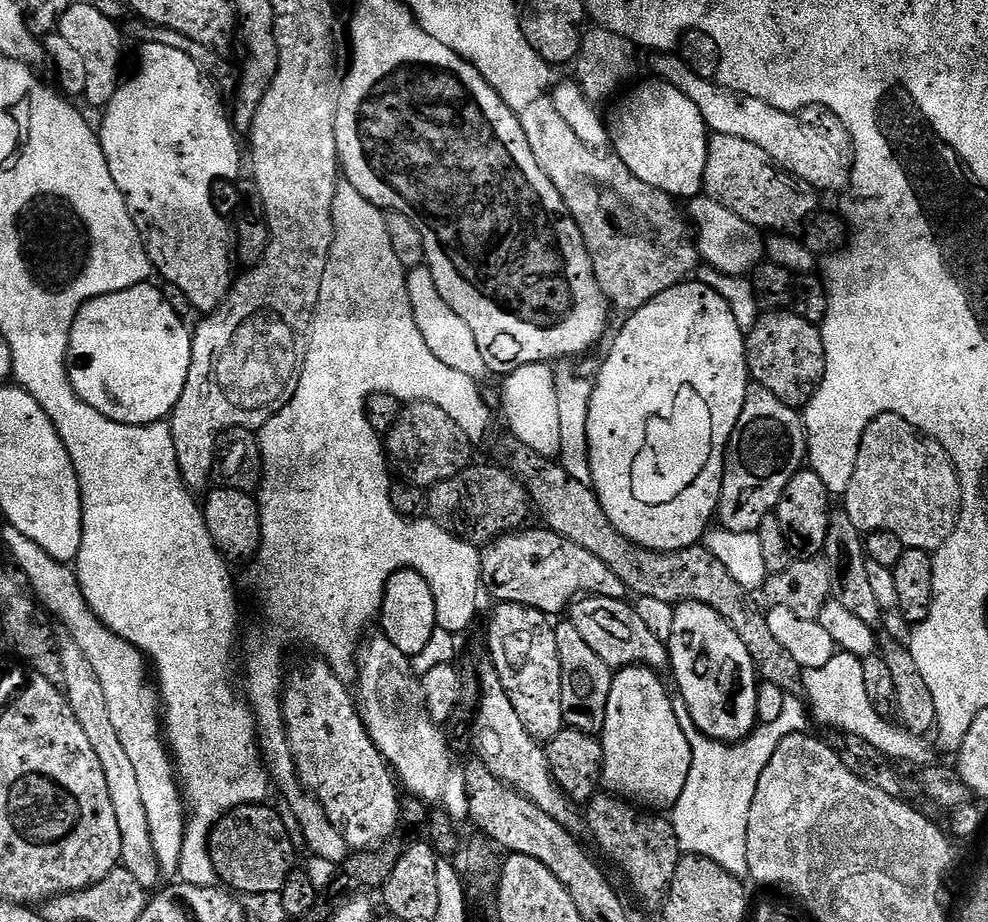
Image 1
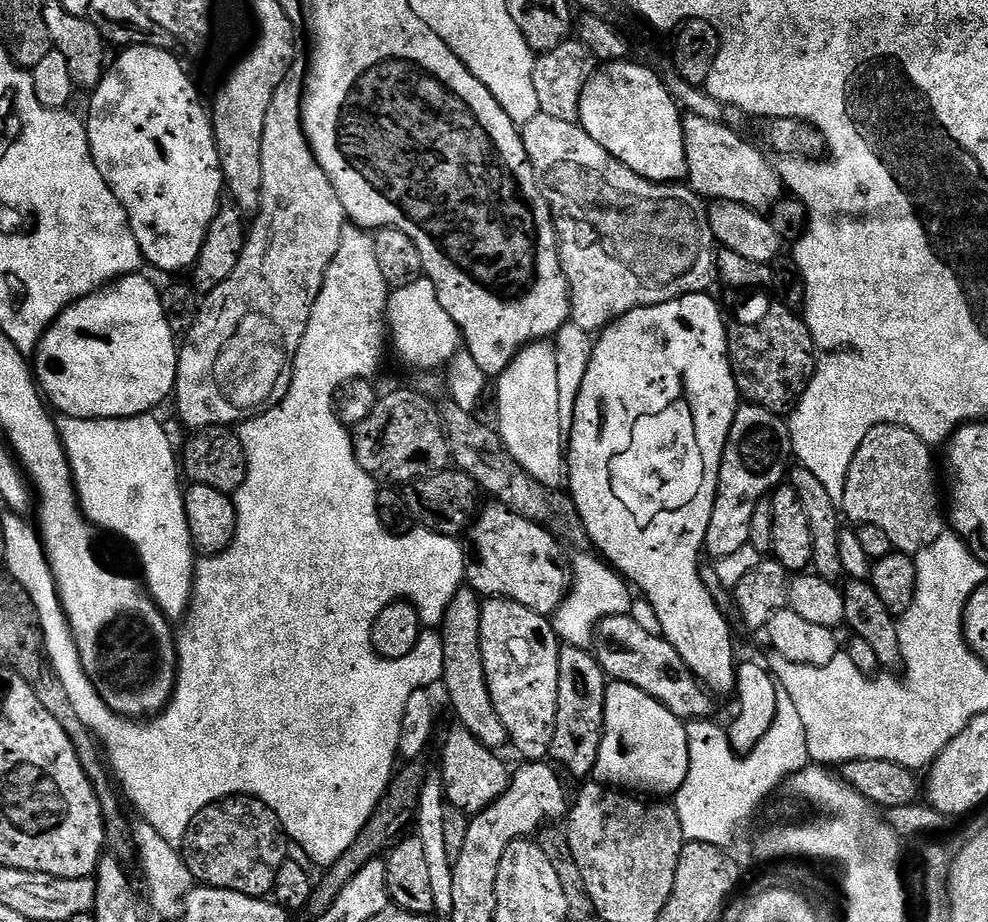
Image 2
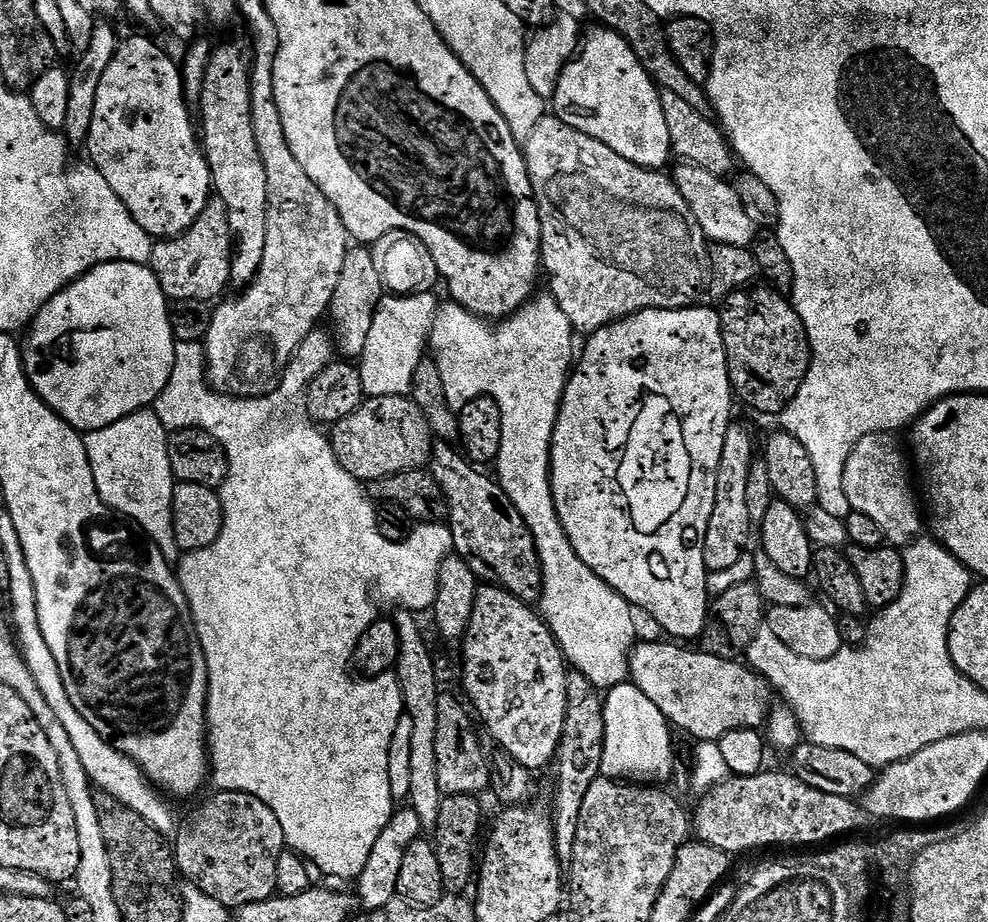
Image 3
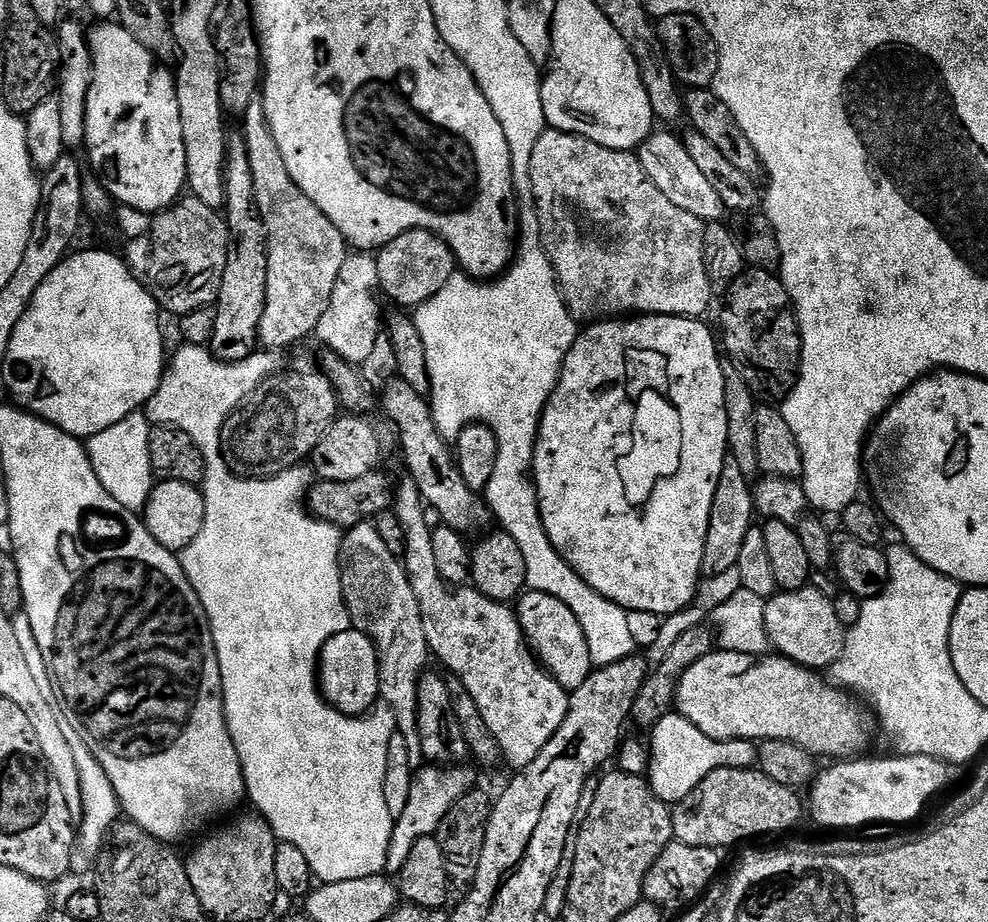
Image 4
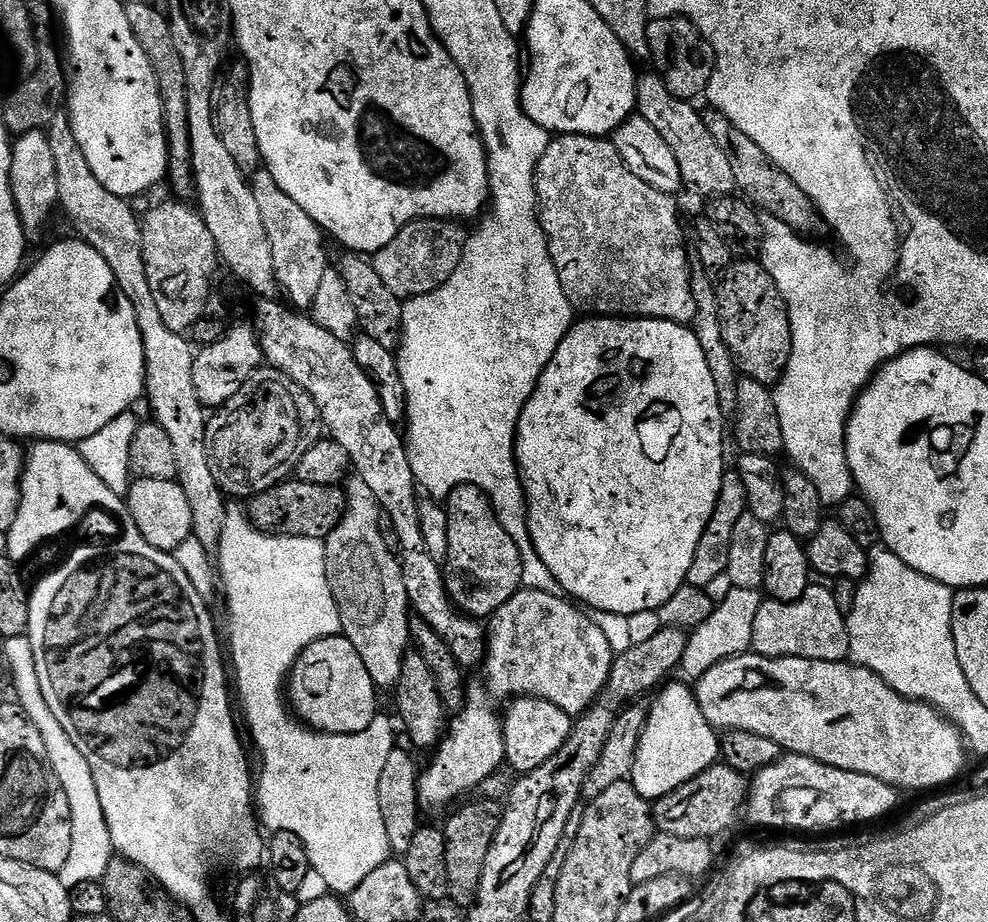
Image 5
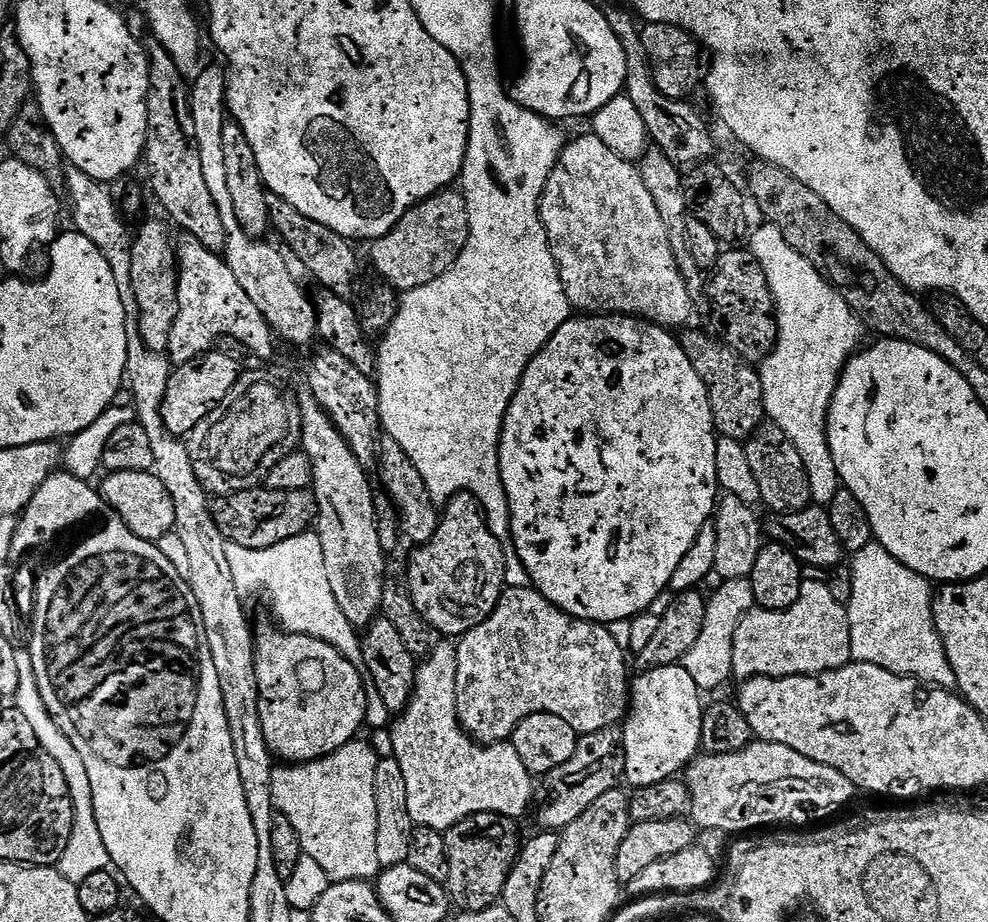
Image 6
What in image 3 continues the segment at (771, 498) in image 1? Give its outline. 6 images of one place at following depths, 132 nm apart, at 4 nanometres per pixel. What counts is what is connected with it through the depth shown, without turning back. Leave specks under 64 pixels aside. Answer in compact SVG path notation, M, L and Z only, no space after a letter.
M733 422L728 426L726 442L722 446L722 462L718 462L718 482L714 494L714 514L710 514L710 526L706 530L704 543L704 561L709 573L727 570L749 551L748 543L754 540L754 525L750 518L750 509L746 506L746 485L750 482L750 466L758 459L756 436L744 424Z

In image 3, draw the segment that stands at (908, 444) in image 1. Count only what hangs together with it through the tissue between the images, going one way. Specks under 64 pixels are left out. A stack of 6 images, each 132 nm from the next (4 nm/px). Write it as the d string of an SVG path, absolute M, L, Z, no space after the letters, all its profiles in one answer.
M890 432L866 434L866 438L850 450L850 458L846 458L846 470L842 474L842 499L849 504L847 507L851 511L869 516L881 528L889 545L907 546L921 535L922 504L916 501L916 492L912 489L909 457L906 452L904 457L896 439Z

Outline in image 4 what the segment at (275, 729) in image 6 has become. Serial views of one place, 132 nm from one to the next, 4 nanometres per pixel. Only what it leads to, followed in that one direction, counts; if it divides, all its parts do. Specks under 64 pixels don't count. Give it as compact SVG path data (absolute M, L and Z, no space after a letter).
M354 627L342 634L334 634L320 651L318 683L324 699L343 716L362 716L377 707L380 700L378 654L374 642Z

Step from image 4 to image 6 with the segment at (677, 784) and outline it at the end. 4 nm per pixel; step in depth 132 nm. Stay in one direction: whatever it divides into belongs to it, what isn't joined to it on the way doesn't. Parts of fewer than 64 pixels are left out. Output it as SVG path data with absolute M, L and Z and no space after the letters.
M682 664L649 668L633 679L629 691L628 715L622 724L624 777L635 789L673 779L694 760L701 749L701 726L704 709L702 693Z

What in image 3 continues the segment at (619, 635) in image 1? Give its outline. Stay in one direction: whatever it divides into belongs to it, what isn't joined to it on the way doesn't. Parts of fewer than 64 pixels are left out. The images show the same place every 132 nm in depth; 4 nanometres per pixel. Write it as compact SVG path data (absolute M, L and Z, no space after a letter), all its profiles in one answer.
M676 642L637 643L630 653L631 683L636 684L638 690L642 690L642 694L646 694L654 706L658 706L658 710L662 710L673 729L680 731L681 728L686 735L693 736L696 742L720 742L730 731L763 729L774 708L772 685L740 660L723 660L703 650L687 652L684 648L687 647Z

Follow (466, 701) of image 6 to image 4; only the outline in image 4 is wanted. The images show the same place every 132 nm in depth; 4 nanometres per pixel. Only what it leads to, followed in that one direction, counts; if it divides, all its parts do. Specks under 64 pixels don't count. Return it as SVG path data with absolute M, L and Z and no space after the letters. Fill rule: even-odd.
M528 590L515 601L514 611L529 648L535 652L536 659L545 670L563 688L571 690L582 686L582 682L586 682L588 675L593 672L594 665L590 658L590 646L586 646L586 634L582 634L582 626L578 626L574 610L570 610L566 602L550 598L550 594ZM424 766L413 775L406 810L402 810L402 814L395 817L390 834L390 846L386 854L386 869L389 873L399 874L418 838L435 836L436 831L440 829L442 818L446 818L446 814L450 812L450 806L454 806L458 798L462 798L467 792L477 787L476 772L468 767Z

